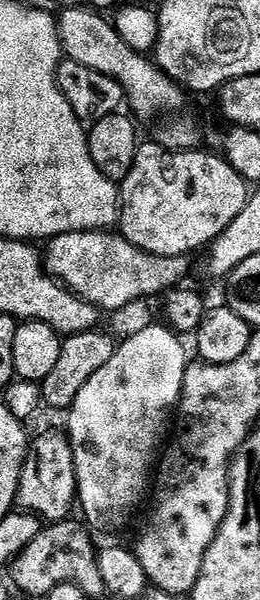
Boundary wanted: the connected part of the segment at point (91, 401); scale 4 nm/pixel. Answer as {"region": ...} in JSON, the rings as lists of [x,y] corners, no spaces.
{"region":[[[168,325],[165,326],[149,326],[131,335],[122,346],[120,343],[114,349],[111,360],[103,364],[91,380],[87,380],[83,392],[79,392],[75,404],[68,411],[67,437],[73,444],[73,459],[77,465],[77,498],[85,513],[84,521],[90,527],[102,526],[109,530],[112,526],[123,525],[129,513],[140,504],[145,489],[148,486],[150,489],[155,474],[155,459],[166,441],[169,413],[172,410],[174,413],[181,401],[187,365],[185,346],[181,343],[184,341]]]}

